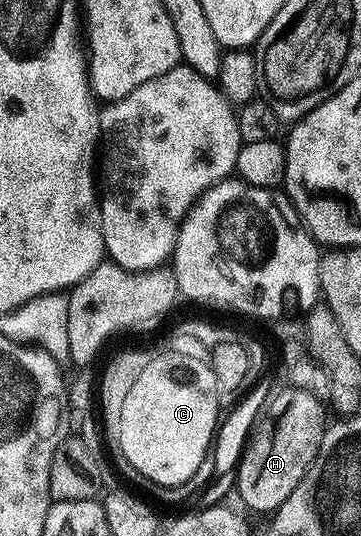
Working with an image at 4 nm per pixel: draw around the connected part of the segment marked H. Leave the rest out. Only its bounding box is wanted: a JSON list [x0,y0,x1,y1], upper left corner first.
[237,387,325,514]

